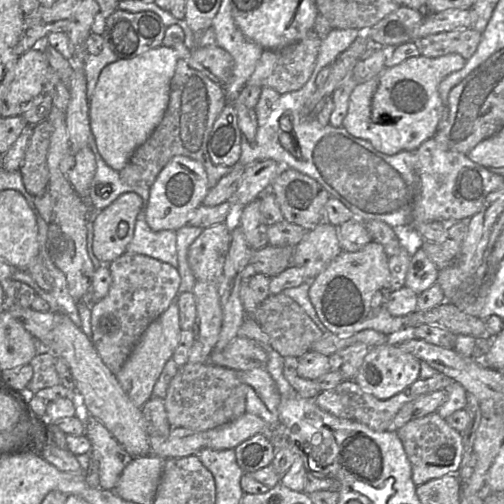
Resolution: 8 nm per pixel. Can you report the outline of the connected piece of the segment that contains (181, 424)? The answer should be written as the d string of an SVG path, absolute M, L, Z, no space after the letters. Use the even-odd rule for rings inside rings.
M186 363L179 367L178 372L171 380L164 406L169 424L172 428L186 428L194 431L207 431L221 427L239 418L246 413L246 388L239 378L239 371L229 369L212 363Z

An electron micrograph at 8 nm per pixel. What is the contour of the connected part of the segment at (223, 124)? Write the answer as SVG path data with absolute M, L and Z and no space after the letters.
M232 103L222 110L208 138L207 149L215 165L234 167L239 164L242 143L237 111Z

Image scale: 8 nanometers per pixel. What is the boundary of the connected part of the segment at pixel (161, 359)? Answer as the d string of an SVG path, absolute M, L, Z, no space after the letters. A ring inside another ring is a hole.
M175 301L147 327L121 370L115 375L124 392L138 408L142 409L151 399L165 364L173 357L179 344L181 332L179 309Z

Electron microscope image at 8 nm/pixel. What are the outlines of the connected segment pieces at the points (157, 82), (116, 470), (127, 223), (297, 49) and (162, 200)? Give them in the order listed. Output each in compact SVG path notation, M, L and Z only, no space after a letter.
M161 45L134 58L119 59L101 71L94 94L89 102L90 128L98 151L112 169L122 170L130 158L161 123L170 101L171 81L175 74L178 53Z
M85 416L85 435L91 443L90 456L99 463L100 488L114 491L125 467L133 457L97 419Z
M125 193L105 209L95 212L93 251L102 264L110 264L126 252L142 205L139 195Z
M313 30L302 40L284 48L264 49L254 73L250 76L246 85L270 87L280 94L301 89L313 73L321 40Z
M183 155L173 157L150 187L145 216L147 224L153 231L181 229L202 205L210 189L206 170L199 161Z

